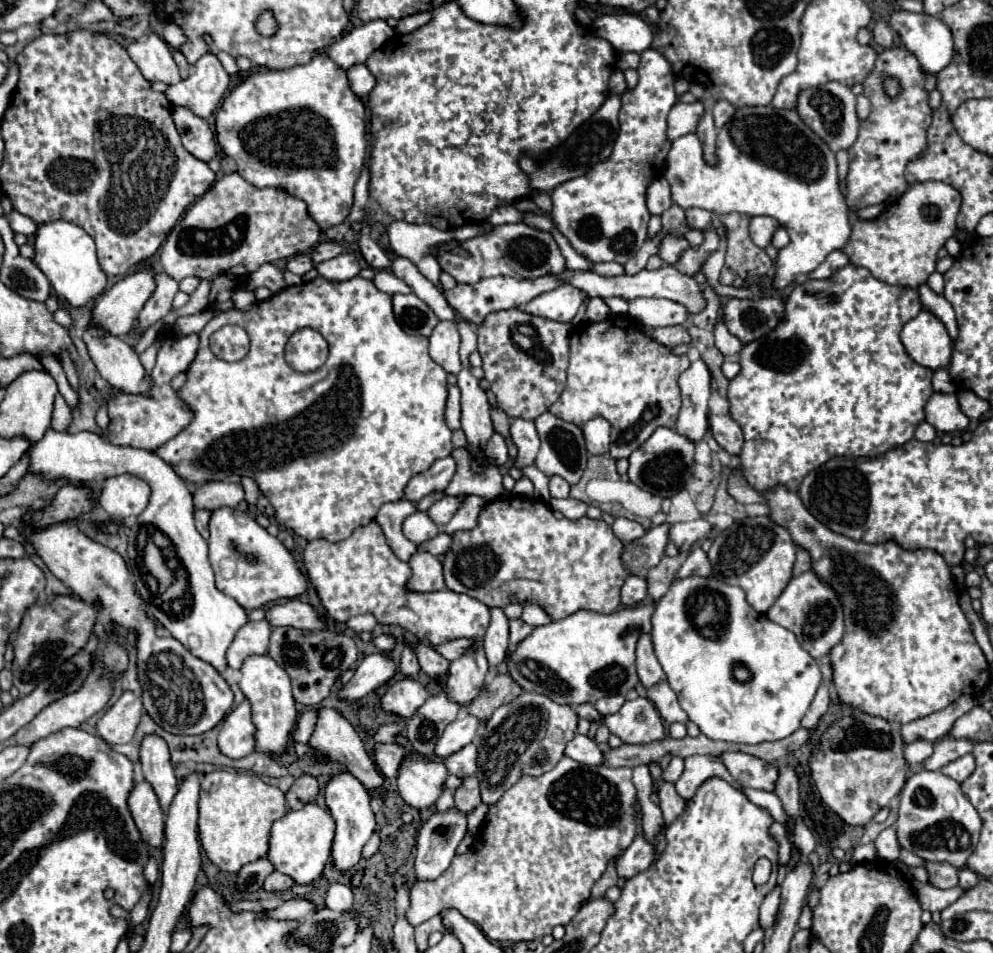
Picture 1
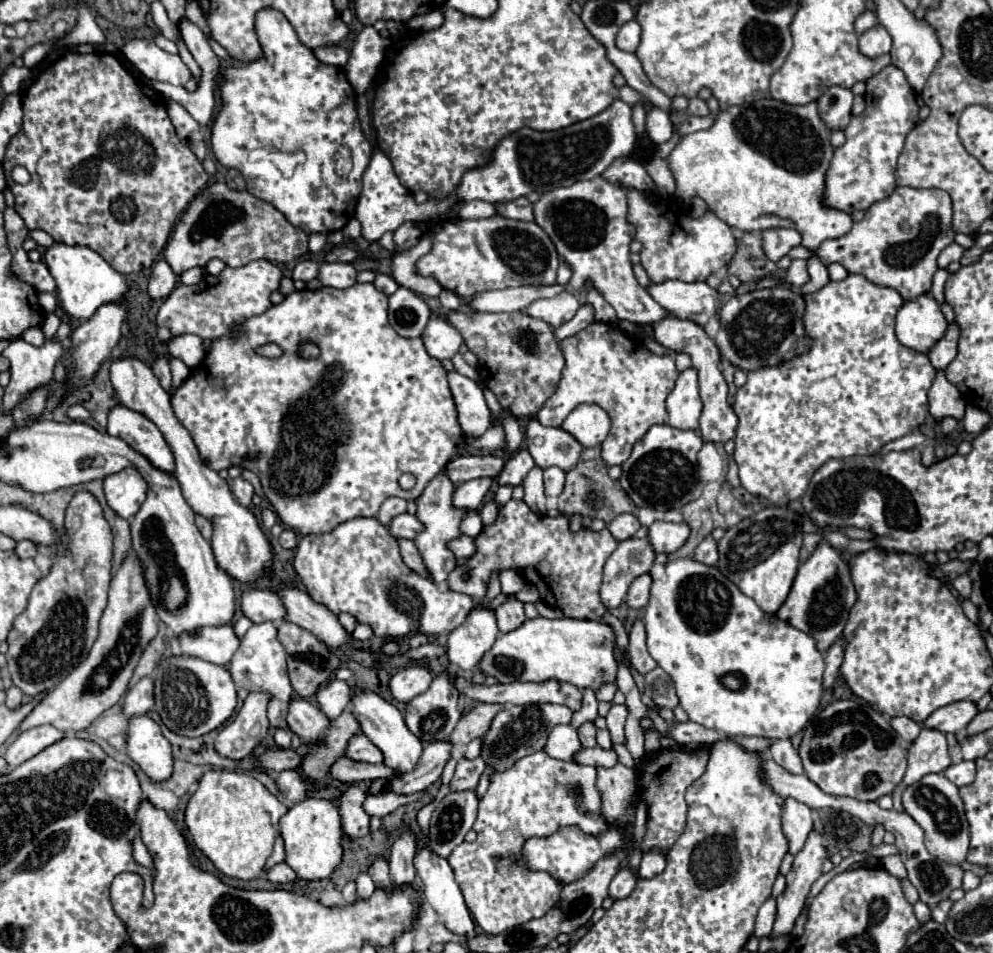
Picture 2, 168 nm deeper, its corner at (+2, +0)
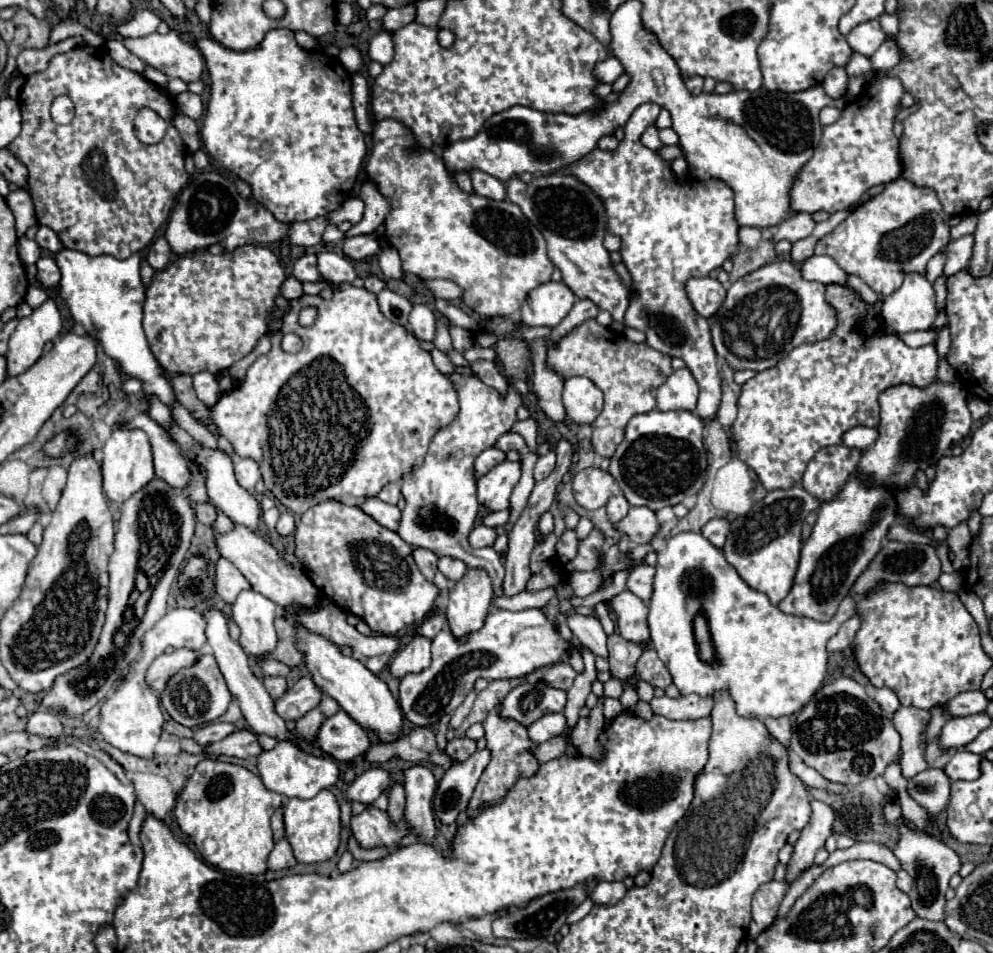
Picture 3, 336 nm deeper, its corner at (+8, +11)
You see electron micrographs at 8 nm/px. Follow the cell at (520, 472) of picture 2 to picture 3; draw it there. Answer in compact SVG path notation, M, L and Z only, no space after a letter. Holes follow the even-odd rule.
M504 460L478 480L478 502L490 512L506 510L510 506L510 494L518 480L520 462Z

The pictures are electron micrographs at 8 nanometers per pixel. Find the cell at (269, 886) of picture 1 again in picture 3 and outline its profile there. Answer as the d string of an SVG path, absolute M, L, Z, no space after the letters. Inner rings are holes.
M286 838L278 840L274 850L270 852L270 858L268 858L268 868L270 870L284 870L284 868L292 868L296 866L296 858L294 858L294 852L290 848L290 842Z

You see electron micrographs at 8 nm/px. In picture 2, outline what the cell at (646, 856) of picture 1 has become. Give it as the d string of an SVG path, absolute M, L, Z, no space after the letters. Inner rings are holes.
M624 865L624 867L614 875L614 879L612 879L612 883L610 883L610 897L614 897L614 899L624 899L624 897L628 897L628 895L632 893L636 881L638 881L638 879L636 879L636 871L634 871L632 867Z

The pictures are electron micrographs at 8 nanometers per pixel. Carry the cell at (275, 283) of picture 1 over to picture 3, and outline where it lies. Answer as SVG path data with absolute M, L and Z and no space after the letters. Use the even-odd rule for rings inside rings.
M290 276L290 278L284 282L284 286L282 286L282 296L284 296L286 300L302 298L302 296L304 296L304 292L302 292L302 284L300 284L296 278Z

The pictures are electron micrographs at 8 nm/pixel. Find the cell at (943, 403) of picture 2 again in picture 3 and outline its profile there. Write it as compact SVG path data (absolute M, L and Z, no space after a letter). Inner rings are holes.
M940 328L938 340L936 340L936 348L938 348L940 358L944 358L948 354L948 346L950 346L950 332L948 332L948 328Z

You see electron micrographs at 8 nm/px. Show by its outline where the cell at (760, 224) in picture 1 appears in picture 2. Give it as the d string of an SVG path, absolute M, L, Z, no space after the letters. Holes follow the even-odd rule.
M776 227L776 229L766 229L762 231L762 251L770 261L778 261L784 257L792 247L800 245L800 233L796 229L786 229L786 227Z

